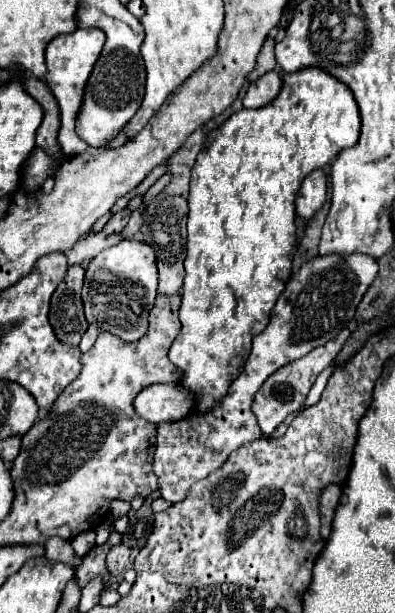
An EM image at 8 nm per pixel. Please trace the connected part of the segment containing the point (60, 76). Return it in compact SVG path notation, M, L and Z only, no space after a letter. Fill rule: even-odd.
M77 28L71 34L63 34L57 36L55 40L51 40L51 44L47 46L45 52L45 62L47 62L47 76L45 82L49 84L49 88L53 90L57 102L59 102L59 110L61 110L61 128L59 128L59 146L63 150L65 156L75 156L87 150L87 144L75 134L75 116L79 112L81 106L81 98L83 98L83 88L85 82L93 70L93 64L97 62L101 48L105 44L105 34L99 28Z

